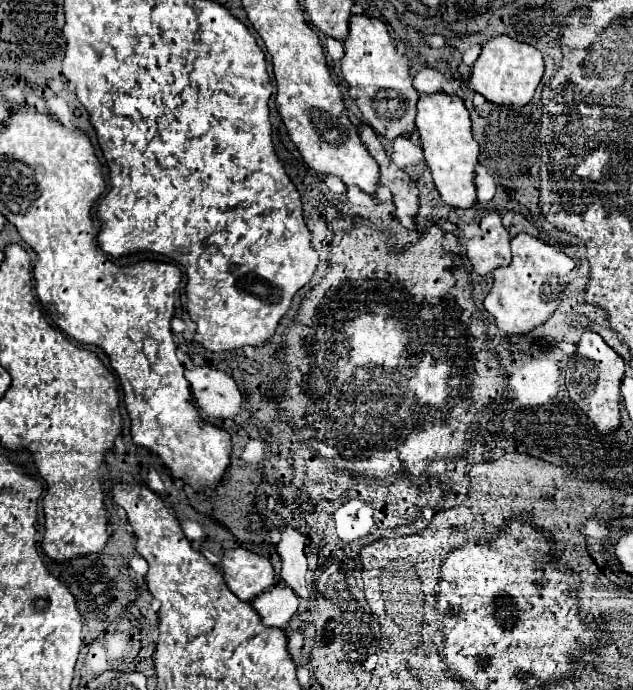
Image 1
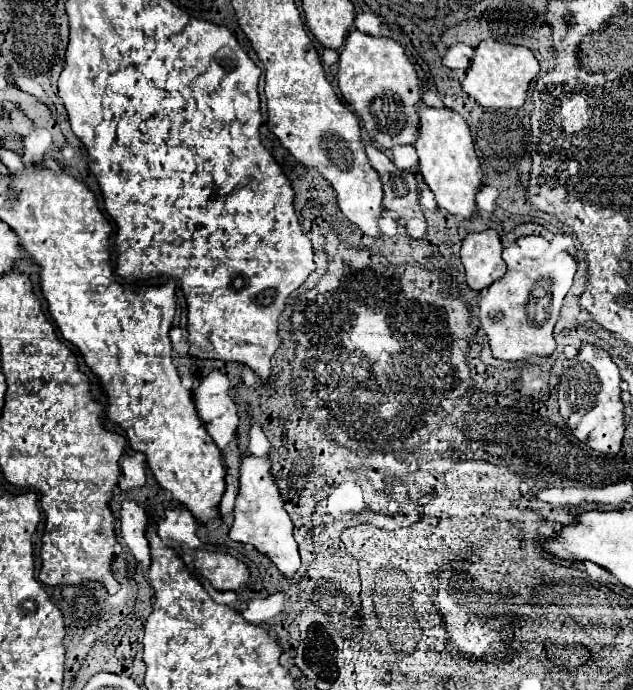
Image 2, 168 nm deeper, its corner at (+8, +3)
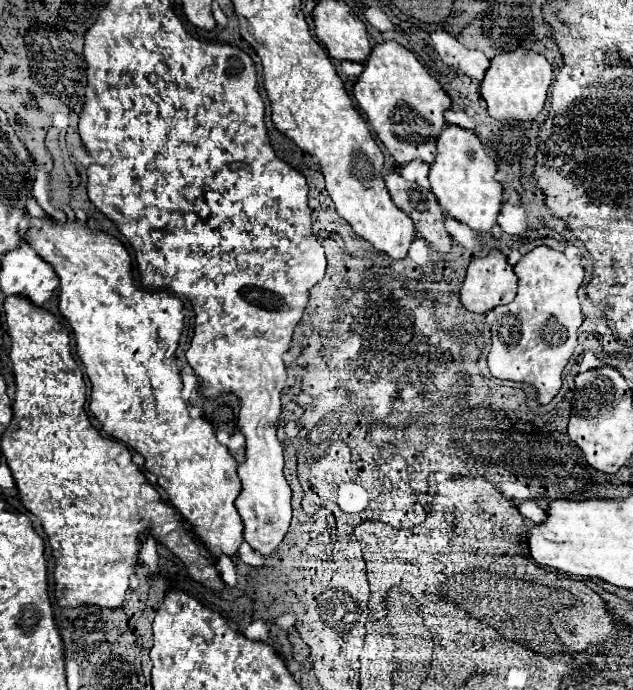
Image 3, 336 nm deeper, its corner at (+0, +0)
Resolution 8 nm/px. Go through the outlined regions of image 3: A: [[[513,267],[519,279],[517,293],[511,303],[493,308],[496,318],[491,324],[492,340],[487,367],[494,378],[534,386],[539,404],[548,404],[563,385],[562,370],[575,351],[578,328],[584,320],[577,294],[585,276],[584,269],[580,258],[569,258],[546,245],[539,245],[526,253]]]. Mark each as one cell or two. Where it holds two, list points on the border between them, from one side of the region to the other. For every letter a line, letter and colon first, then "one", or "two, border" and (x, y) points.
A: one

